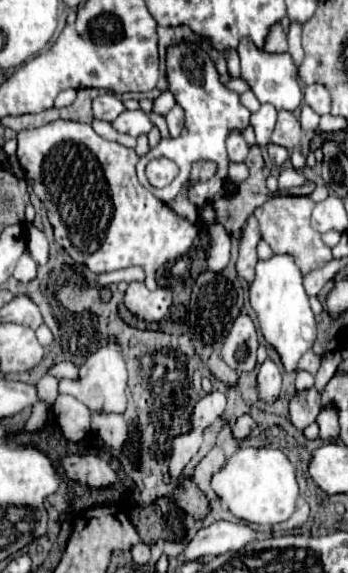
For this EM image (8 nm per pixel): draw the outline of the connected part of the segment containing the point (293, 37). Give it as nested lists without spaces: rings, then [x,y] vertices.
[[[292,23],[290,31],[288,31],[288,53],[294,59],[296,67],[300,67],[302,59],[304,59],[304,49],[300,45],[300,33],[302,33],[302,27],[298,23]]]

